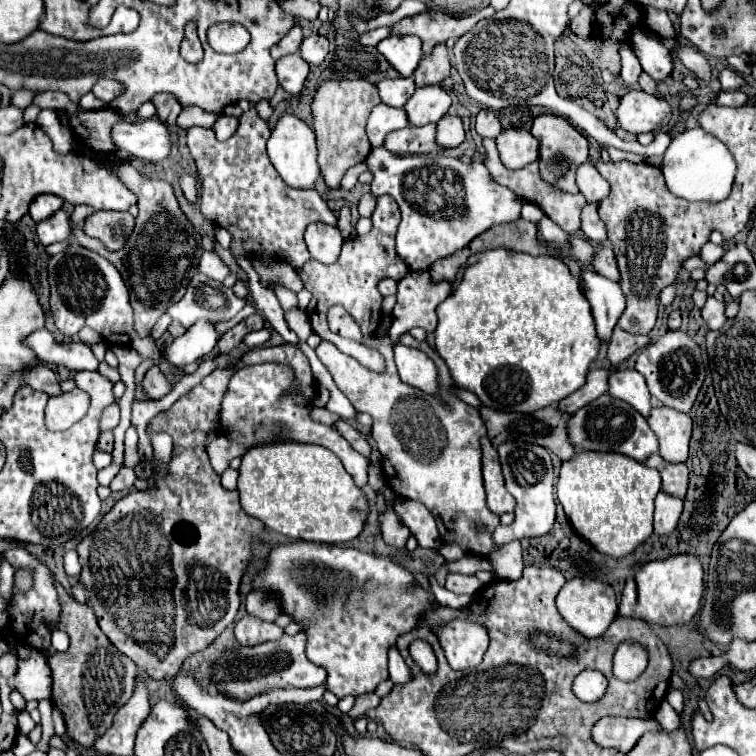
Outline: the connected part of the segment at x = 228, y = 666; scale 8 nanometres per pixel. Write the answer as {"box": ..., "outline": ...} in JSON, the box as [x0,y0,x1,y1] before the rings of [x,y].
{"box":[213,632,327,700],"outline":[[[299,632],[295,636],[285,634],[281,640],[265,642],[261,646],[229,648],[223,654],[223,658],[217,662],[213,682],[217,684],[219,692],[223,692],[225,696],[231,696],[231,698],[239,698],[239,700],[249,700],[271,688],[319,686],[325,682],[327,672],[325,672],[325,668],[309,662],[309,658],[305,654],[305,646],[307,646],[307,634]]]}

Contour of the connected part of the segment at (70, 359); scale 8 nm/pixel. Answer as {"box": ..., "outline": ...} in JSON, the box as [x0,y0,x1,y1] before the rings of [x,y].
{"box":[27,328,99,372],"outline":[[[45,328],[33,332],[27,338],[29,348],[35,350],[37,358],[47,362],[47,364],[55,364],[55,366],[65,366],[71,372],[81,372],[81,370],[97,370],[99,360],[95,358],[95,354],[91,352],[91,348],[83,342],[55,342],[53,334]]]}

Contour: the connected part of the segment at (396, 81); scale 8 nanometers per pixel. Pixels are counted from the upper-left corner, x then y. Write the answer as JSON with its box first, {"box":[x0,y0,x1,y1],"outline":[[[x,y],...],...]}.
{"box":[377,78,415,108],"outline":[[[385,78],[377,84],[377,88],[379,88],[379,98],[383,104],[403,108],[405,102],[415,92],[415,82],[413,78],[393,78],[393,80]]]}

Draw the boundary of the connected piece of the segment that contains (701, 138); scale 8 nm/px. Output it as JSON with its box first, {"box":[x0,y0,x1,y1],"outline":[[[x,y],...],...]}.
{"box":[661,128,735,202],"outline":[[[693,128],[677,134],[661,162],[661,172],[665,176],[667,188],[685,200],[697,202],[719,202],[731,192],[735,176],[735,160],[727,146],[713,134],[703,132],[703,128]]]}

